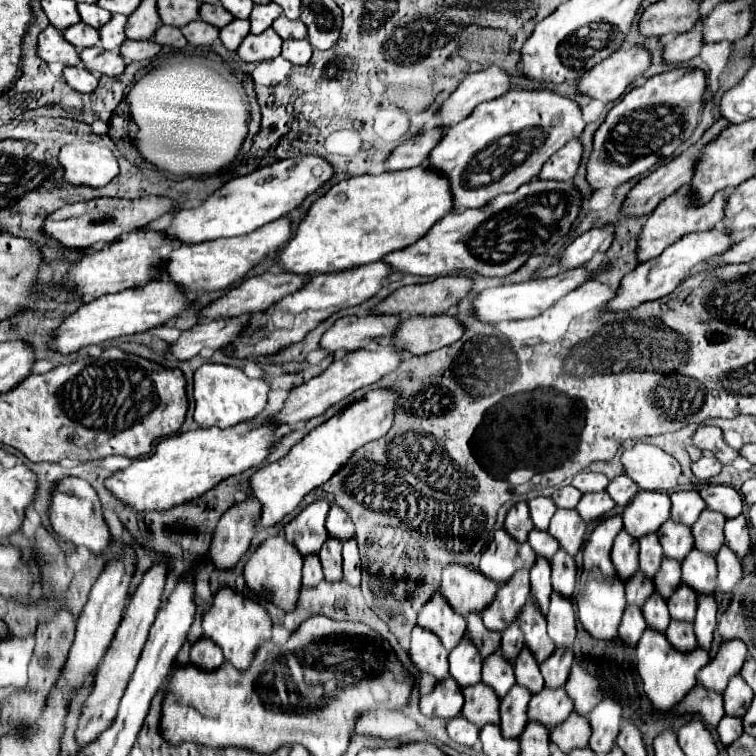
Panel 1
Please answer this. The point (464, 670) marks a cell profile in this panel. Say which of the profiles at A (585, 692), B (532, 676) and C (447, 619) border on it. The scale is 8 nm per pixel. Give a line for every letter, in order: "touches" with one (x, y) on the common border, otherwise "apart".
A: apart
B: apart
C: touches (457, 644)

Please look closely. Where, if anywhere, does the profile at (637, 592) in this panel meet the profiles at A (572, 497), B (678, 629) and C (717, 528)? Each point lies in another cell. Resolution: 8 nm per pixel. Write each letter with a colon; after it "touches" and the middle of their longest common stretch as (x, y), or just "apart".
A: apart
B: apart
C: apart

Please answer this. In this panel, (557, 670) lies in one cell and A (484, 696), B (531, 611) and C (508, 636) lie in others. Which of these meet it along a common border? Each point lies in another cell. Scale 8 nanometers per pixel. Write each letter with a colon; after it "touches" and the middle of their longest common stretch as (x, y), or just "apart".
A: apart
B: touches (548, 657)
C: apart

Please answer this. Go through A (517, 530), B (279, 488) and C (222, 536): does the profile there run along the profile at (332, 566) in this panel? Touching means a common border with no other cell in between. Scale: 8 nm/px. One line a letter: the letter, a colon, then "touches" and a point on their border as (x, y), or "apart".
A: apart
B: apart
C: apart

